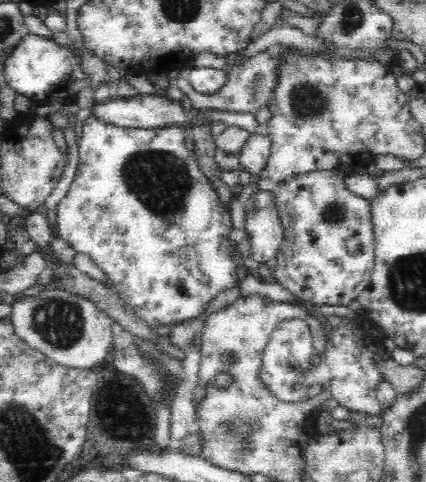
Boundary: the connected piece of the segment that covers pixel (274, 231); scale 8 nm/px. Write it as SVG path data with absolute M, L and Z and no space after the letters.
M256 193L245 206L245 231L249 260L265 264L275 258L281 243L282 229L277 211L273 208L273 194Z

